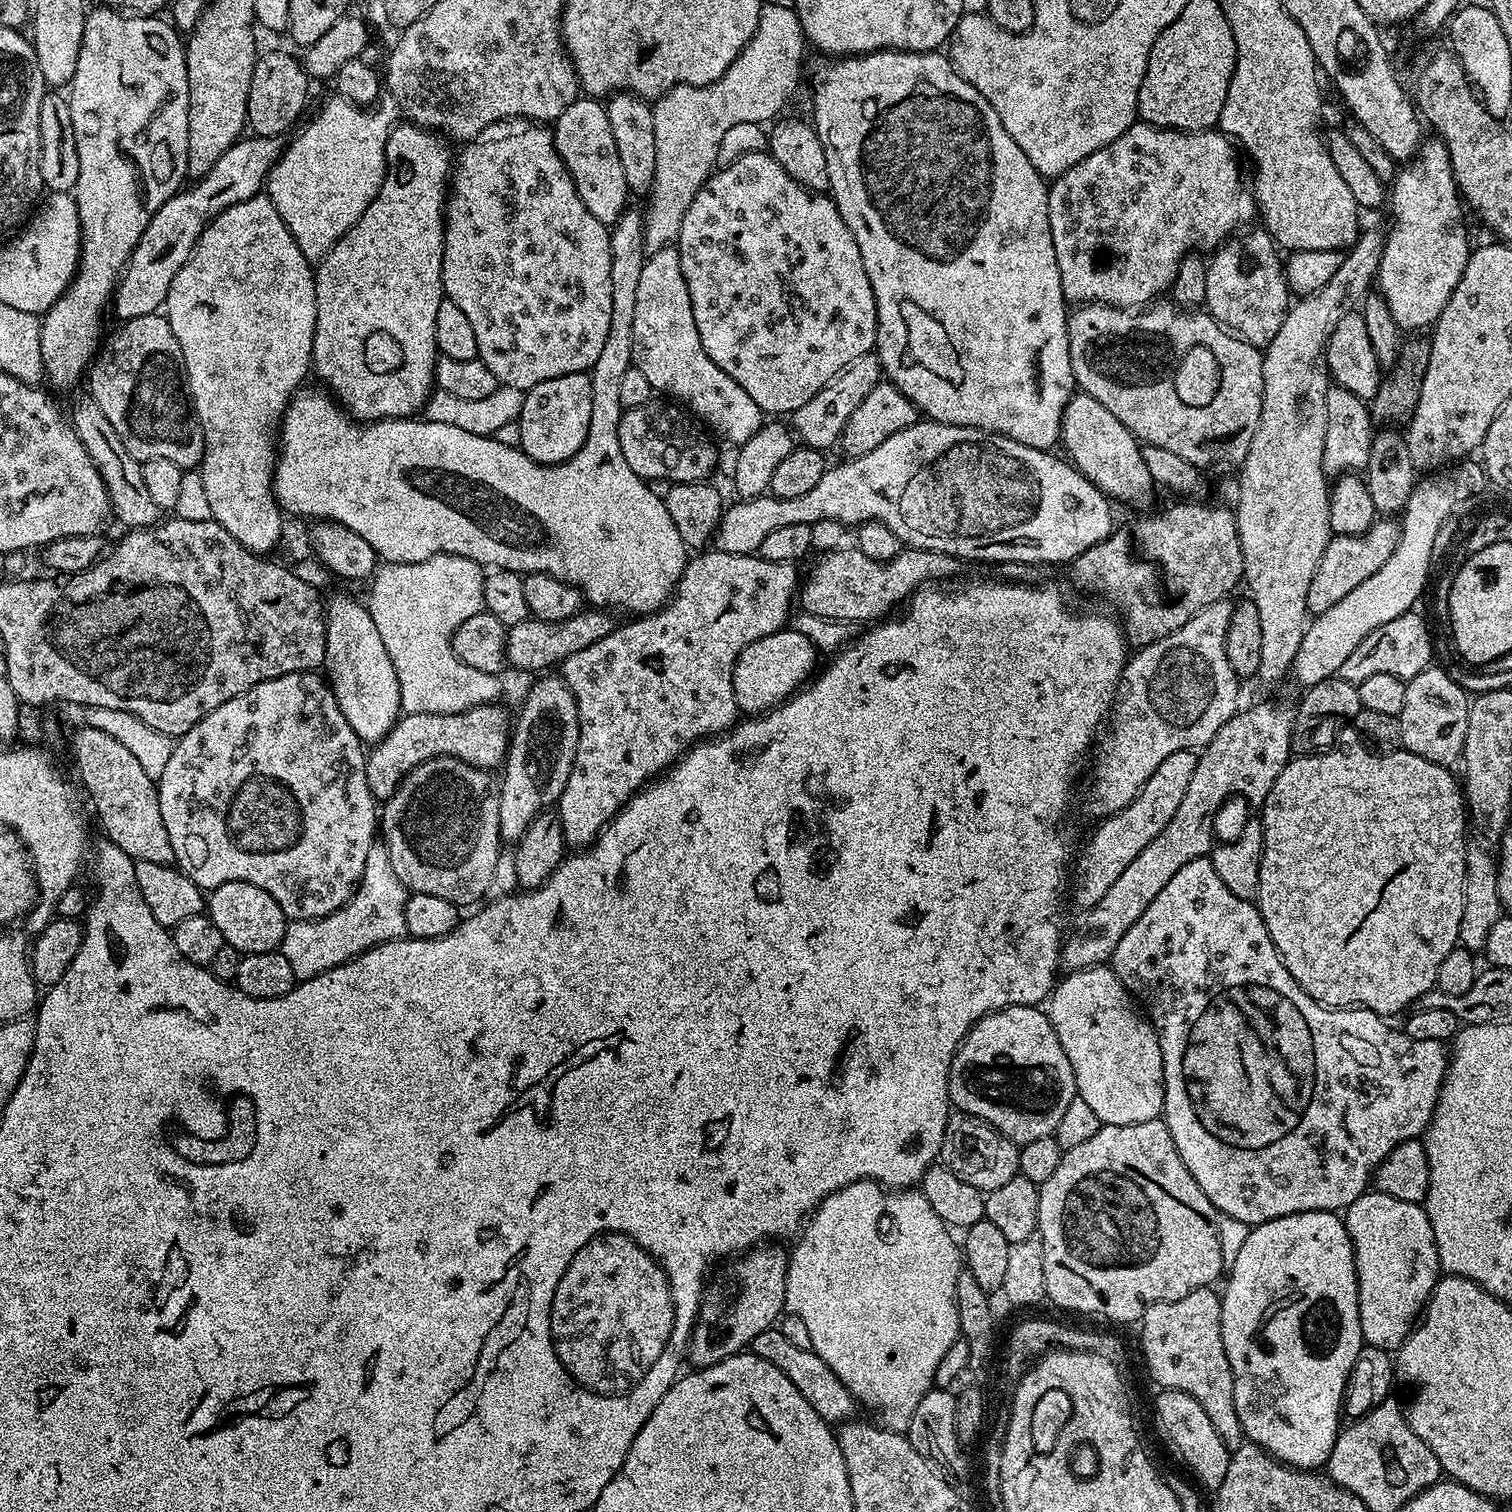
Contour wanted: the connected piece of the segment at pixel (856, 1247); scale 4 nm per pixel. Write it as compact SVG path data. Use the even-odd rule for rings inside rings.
M859 1180L850 1182L842 1186L836 1192L830 1193L823 1202L816 1207L816 1211L809 1215L802 1231L799 1233L797 1242L793 1248L790 1248L788 1258L788 1273L786 1274L786 1298L784 1299L785 1309L791 1315L802 1318L806 1322L806 1331L810 1334L812 1351L834 1370L834 1374L846 1386L846 1390L856 1399L857 1405L873 1408L880 1415L879 1423L883 1427L891 1428L893 1432L904 1432L907 1429L914 1406L918 1406L920 1397L933 1387L936 1379L936 1368L942 1362L946 1350L962 1332L962 1311L956 1303L956 1283L958 1274L962 1270L962 1252L958 1247L958 1240L952 1236L947 1224L934 1214L934 1206L926 1202L924 1193L919 1190L896 1190L889 1194L885 1185L874 1180ZM880 1223L889 1224L889 1228L880 1229Z

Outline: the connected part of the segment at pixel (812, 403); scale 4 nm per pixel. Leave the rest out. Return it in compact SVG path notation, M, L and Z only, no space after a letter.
M870 351L855 360L849 368L791 415L790 424L795 435L804 439L801 441L804 441L807 447L828 450L828 447L839 441L846 422L850 422L850 414L858 410L862 398L866 398L866 394L870 394L870 390L874 390L874 386L881 383L881 380L880 360L876 357L875 351Z

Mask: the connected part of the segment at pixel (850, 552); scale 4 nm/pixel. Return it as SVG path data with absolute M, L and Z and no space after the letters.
M845 546L842 548L837 548L835 552L825 552L819 557L820 561L812 568L812 573L809 576L805 575L802 580L802 587L798 592L798 604L800 604L805 613L809 616L816 616L821 622L826 620L839 620L841 622L853 622L852 620L872 620L868 622L880 622L885 618L891 617L892 612L900 603L907 601L909 598L916 595L917 592L921 591L929 582L940 582L936 580L948 580L951 576L956 576L960 572L960 567L962 567L961 561L955 556L947 556L944 552L935 552L934 550L926 550L925 548L909 548L907 546L901 547L900 552L893 560L875 560L874 558L866 558L866 554L862 554L862 550L855 546Z

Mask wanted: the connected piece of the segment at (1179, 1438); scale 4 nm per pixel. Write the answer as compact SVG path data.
M1173 1388L1157 1391L1156 1420L1164 1431L1166 1439L1172 1443L1174 1451L1180 1455L1180 1460L1205 1484L1209 1490L1222 1486L1222 1478L1226 1478L1226 1466L1230 1466L1230 1453L1228 1447L1218 1438L1218 1430L1207 1416L1206 1410L1190 1398L1190 1394L1182 1394Z

